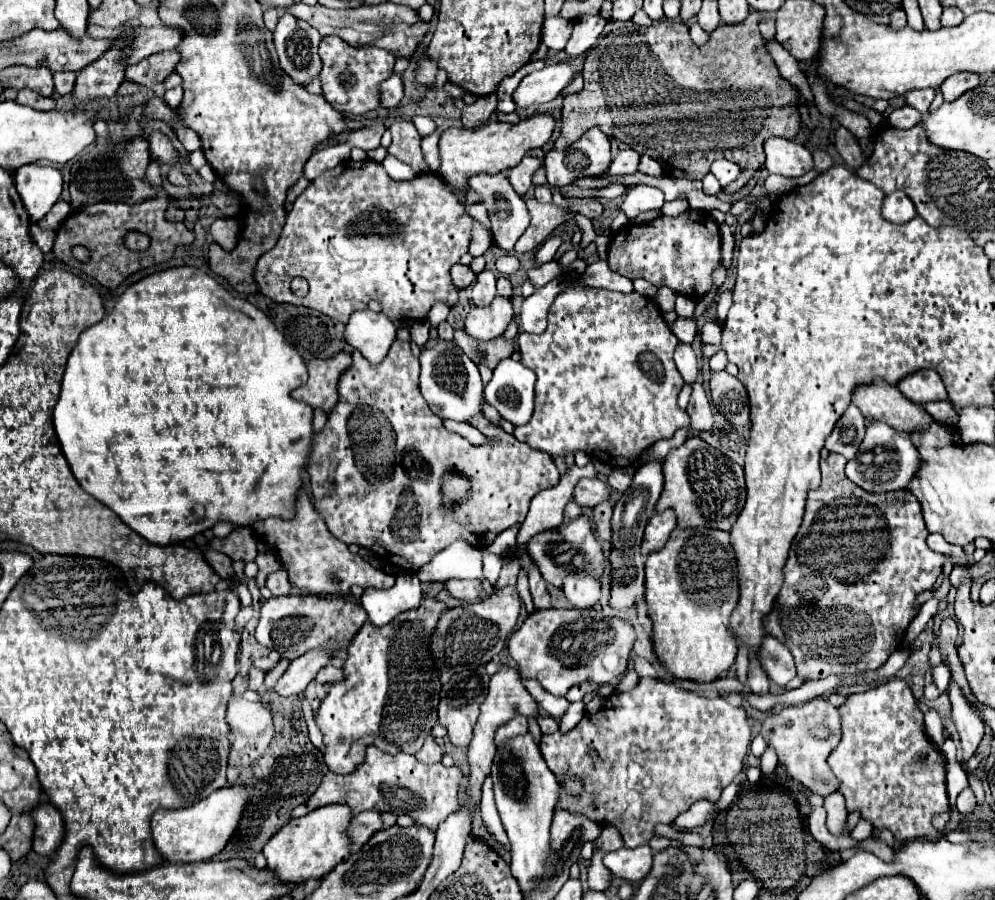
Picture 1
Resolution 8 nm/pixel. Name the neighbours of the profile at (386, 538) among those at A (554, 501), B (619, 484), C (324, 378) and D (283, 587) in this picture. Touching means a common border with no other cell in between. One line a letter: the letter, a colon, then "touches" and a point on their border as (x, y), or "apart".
A: touches (535, 495)
B: apart
C: touches (339, 380)
D: apart

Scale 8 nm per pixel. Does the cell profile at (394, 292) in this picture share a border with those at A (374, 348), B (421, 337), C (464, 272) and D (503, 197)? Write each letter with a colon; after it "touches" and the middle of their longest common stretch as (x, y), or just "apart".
A: touches (354, 311)
B: touches (418, 320)
C: touches (451, 278)
D: touches (477, 193)

